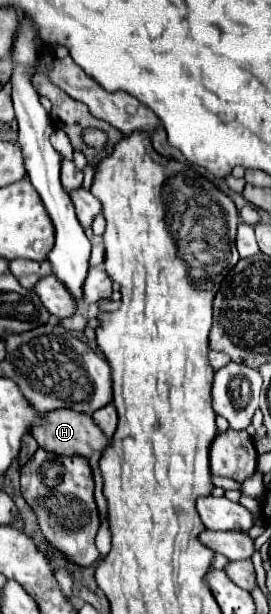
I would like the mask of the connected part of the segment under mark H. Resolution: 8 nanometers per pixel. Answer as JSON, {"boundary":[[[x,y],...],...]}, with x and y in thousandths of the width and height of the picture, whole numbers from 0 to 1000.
{"boundary":[[[251,664],[155,674],[155,694],[118,697],[118,710],[133,713],[140,726],[177,736],[199,736],[214,743],[295,743],[295,746],[325,749],[339,765],[362,762],[362,749],[369,749],[384,730],[406,723],[399,713],[384,710],[384,704],[347,691],[339,678],[288,674]]]}

